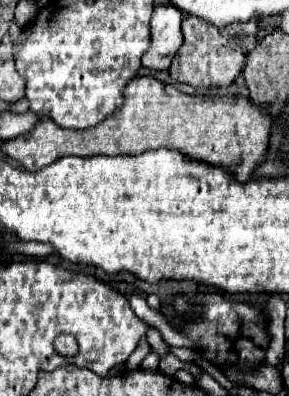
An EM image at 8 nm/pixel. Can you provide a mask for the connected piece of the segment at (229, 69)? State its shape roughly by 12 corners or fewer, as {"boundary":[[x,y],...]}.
{"boundary":[[182,21],[174,81],[230,85],[256,47],[258,21],[216,29]]}

